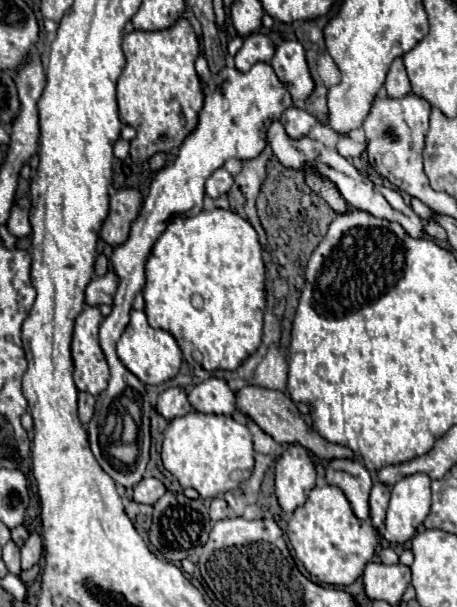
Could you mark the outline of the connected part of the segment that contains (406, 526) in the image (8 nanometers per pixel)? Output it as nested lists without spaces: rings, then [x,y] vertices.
[[[412,474],[392,486],[390,504],[386,510],[383,538],[390,544],[404,544],[424,522],[430,510],[430,478]]]

